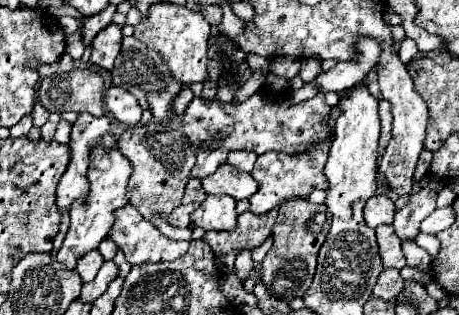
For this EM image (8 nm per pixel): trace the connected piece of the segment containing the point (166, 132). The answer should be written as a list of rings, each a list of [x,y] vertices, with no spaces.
[[[175,115],[173,119],[167,119],[165,123],[151,121],[147,125],[129,127],[119,137],[119,149],[133,165],[133,175],[129,179],[129,203],[137,207],[137,211],[145,219],[155,223],[155,227],[163,235],[171,239],[191,241],[191,229],[177,229],[167,223],[167,215],[177,205],[181,205],[181,197],[189,181],[189,171],[193,169],[193,163],[195,163],[195,153],[183,135],[181,117]]]

